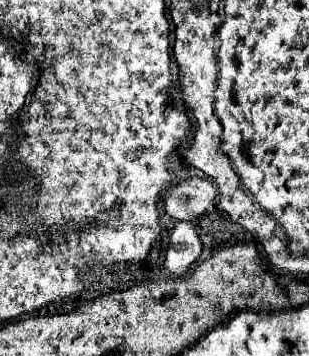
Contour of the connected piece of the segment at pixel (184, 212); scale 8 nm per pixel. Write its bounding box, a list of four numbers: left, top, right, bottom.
[165,178,217,220]

